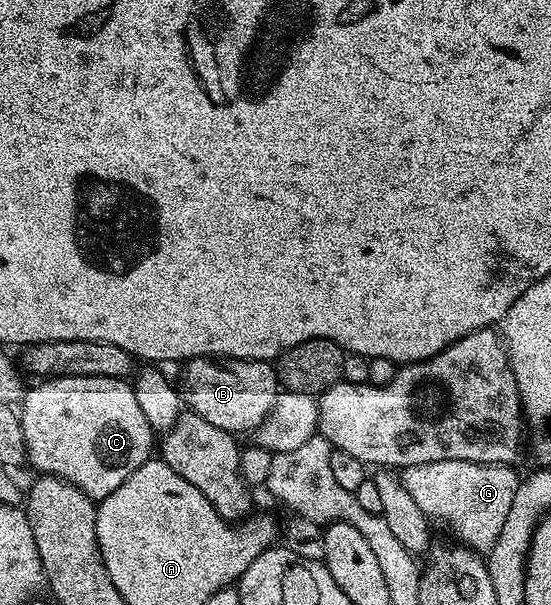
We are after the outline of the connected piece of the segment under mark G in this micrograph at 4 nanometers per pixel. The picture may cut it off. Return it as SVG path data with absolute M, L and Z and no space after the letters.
M438 460L401 470L401 481L424 515L450 527L461 544L479 553L493 547L509 514L520 475L513 466Z

